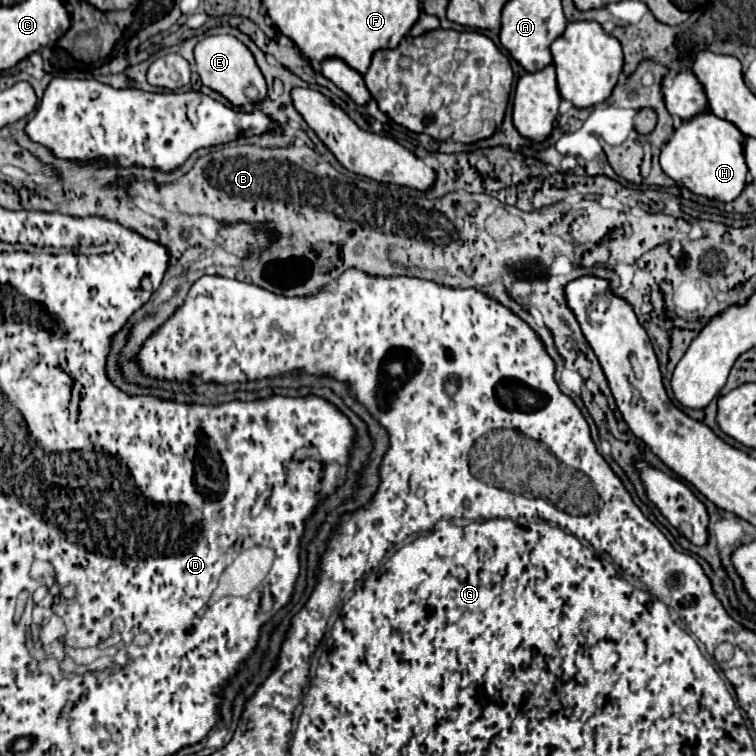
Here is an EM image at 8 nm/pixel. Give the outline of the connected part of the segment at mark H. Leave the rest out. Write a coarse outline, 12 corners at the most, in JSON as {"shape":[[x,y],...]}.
{"shape":[[681,122],[661,168],[695,194],[731,202],[747,182],[733,122]]}

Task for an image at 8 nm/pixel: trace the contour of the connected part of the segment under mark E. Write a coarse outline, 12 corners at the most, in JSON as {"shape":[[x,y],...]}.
{"shape":[[235,36],[195,46],[197,74],[233,106],[265,98],[265,78]]}

